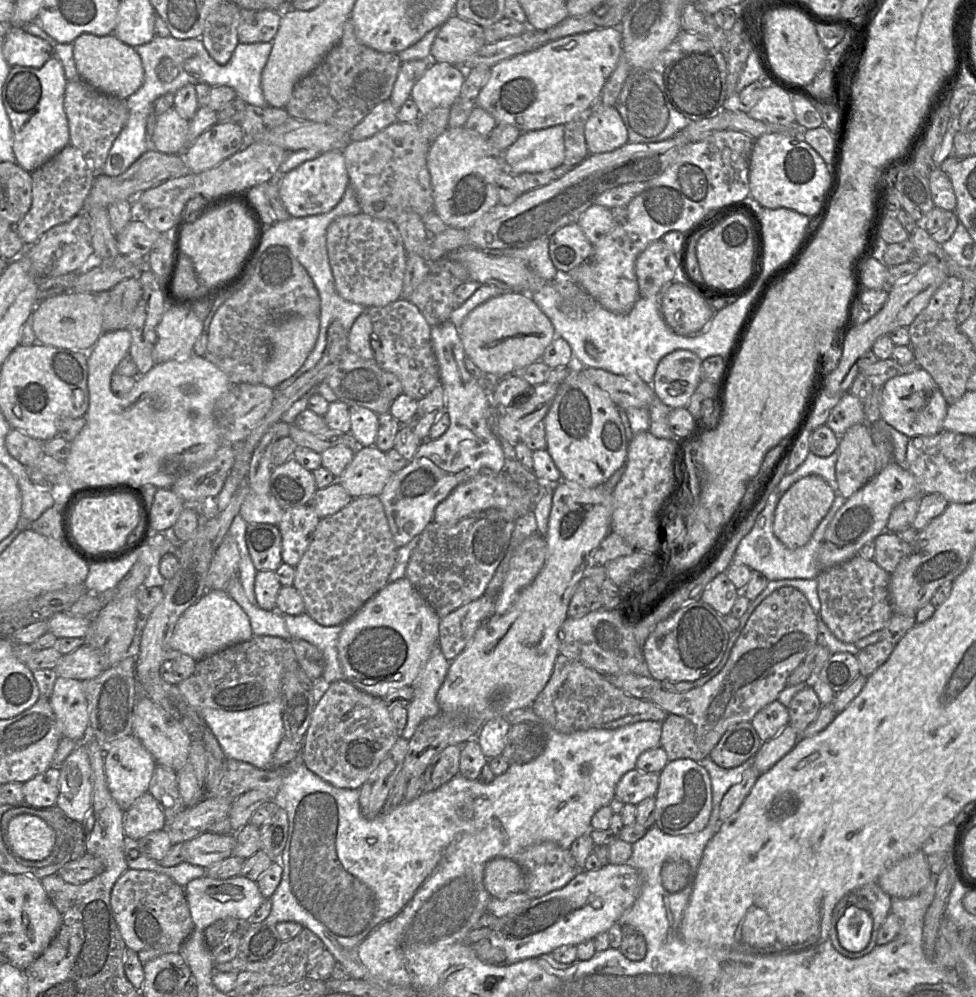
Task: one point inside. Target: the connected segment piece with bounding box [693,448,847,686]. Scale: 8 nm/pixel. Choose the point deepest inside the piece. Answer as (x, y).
(759, 549)

